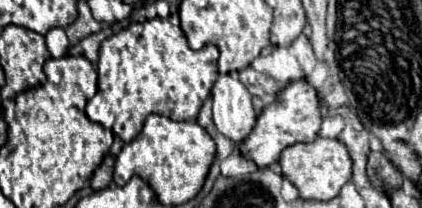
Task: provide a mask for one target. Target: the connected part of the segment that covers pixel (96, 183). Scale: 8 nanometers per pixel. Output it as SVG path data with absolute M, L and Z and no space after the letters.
M106 156L102 160L102 164L96 168L94 176L92 176L92 188L94 190L102 190L112 182L112 170L114 170L114 156Z

